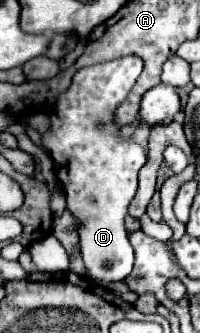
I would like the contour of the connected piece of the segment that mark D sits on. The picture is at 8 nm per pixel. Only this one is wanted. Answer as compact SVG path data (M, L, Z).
M120 57L80 69L68 91L56 101L50 129L42 135L42 147L54 161L54 171L66 195L66 209L78 225L84 267L98 283L124 281L134 265L124 219L136 195L138 171L146 163L146 151L134 139L124 139L114 121L116 107L128 97L142 73L140 57Z

